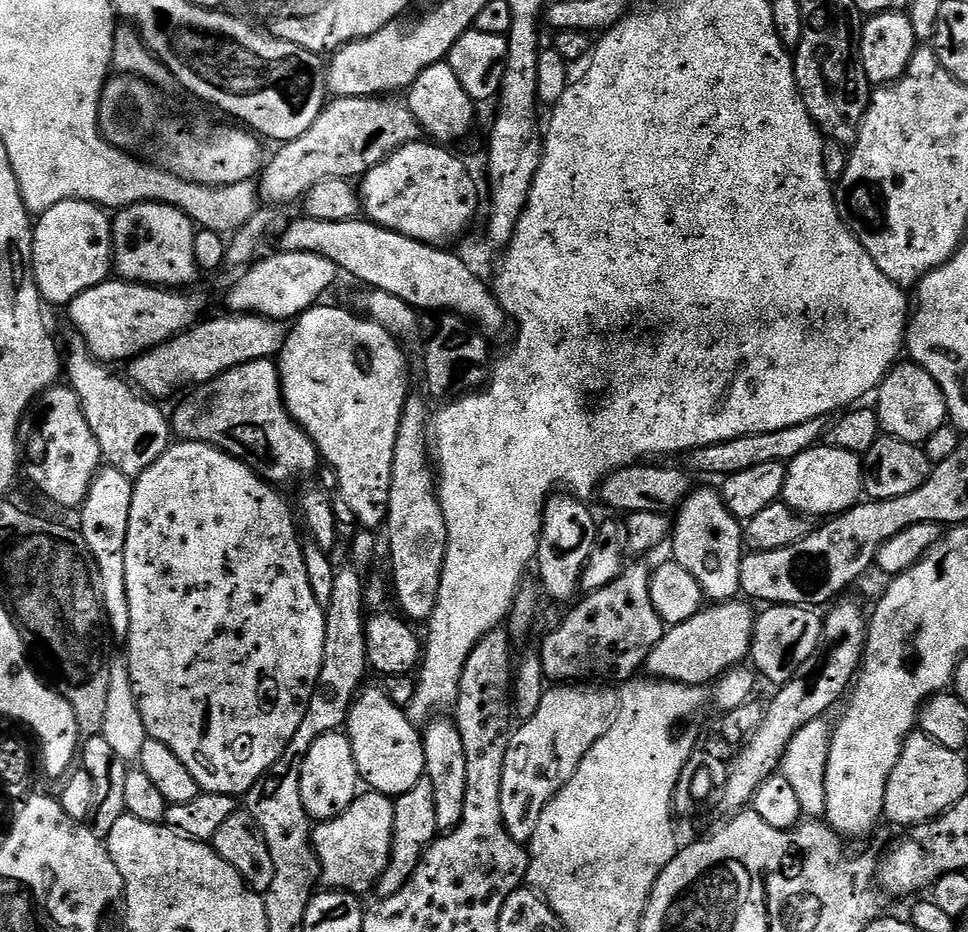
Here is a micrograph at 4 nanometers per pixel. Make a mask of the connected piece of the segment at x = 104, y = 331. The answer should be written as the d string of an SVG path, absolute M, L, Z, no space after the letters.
M109 278L78 294L78 298L67 305L66 312L73 326L80 331L79 339L85 349L97 361L131 362L143 352L149 352L175 336L181 336L205 315L203 312L208 304L207 298L200 292L187 292Z

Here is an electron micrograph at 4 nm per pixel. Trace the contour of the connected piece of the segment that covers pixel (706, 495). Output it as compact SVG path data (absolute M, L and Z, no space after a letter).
M700 488L688 493L680 503L670 528L671 559L678 562L702 586L705 597L712 602L737 599L740 591L740 567L746 555L746 532L741 521L726 506L723 495L712 488Z

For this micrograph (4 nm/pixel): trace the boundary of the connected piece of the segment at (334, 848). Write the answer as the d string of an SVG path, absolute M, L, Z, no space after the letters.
M364 790L356 797L342 814L332 820L321 820L312 830L312 848L320 863L319 883L325 889L353 894L371 893L382 878L386 866L390 862L392 853L392 839L394 838L394 800L391 796L383 796L381 792Z

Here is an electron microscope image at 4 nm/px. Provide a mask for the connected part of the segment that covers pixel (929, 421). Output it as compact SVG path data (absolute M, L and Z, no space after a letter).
M900 362L893 366L880 383L874 399L881 433L895 440L923 445L924 440L930 438L930 434L934 434L934 430L938 430L948 420L948 407L938 382L934 382L934 378L930 378L924 368L911 362Z

